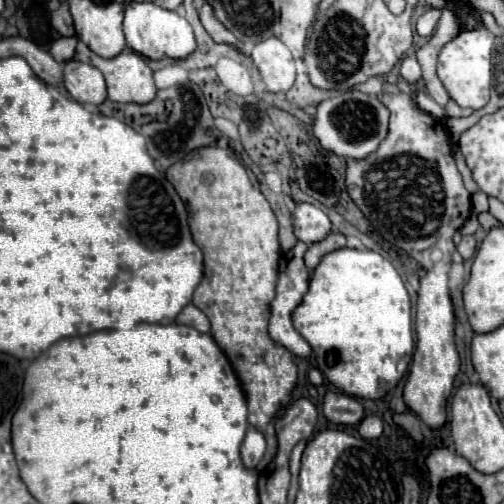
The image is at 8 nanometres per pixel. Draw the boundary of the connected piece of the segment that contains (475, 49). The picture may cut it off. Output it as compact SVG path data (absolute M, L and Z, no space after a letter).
M461 28L461 32L447 42L437 58L437 76L447 88L449 96L463 108L479 110L489 102L491 92L491 46L493 34L487 28Z

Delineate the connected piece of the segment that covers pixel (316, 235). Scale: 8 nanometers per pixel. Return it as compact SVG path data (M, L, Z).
M301 202L293 210L293 232L297 240L313 244L323 240L331 232L331 220L321 208Z

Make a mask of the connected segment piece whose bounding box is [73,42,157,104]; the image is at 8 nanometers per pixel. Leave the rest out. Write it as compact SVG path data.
M79 42L77 48L75 48L73 60L91 64L91 66L95 66L97 70L103 72L105 82L107 82L109 100L147 104L147 102L151 102L151 100L155 98L155 94L157 94L157 88L155 88L155 84L153 84L153 70L147 66L147 62L145 62L139 54L135 54L135 52L131 52L131 50L123 50L123 52L117 54L115 58L101 58L101 56L97 56L95 52L91 52L83 42Z

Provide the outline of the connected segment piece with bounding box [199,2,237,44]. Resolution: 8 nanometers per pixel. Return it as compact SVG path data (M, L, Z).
M203 2L203 8L199 8L199 16L201 16L201 22L203 22L205 30L213 36L215 42L229 42L229 44L237 42L237 38L213 16L213 8L209 4Z

